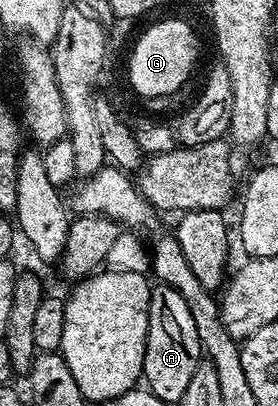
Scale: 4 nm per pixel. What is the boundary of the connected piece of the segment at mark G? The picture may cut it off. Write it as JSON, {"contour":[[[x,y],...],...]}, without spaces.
{"contour":[[[168,17],[165,21],[160,21],[157,25],[152,25],[136,41],[136,46],[132,49],[132,58],[128,61],[128,81],[132,84],[132,89],[141,99],[157,97],[158,95],[170,95],[178,91],[184,85],[189,84],[188,76],[192,73],[192,68],[196,65],[196,33],[184,21],[179,21],[176,17]]]}

